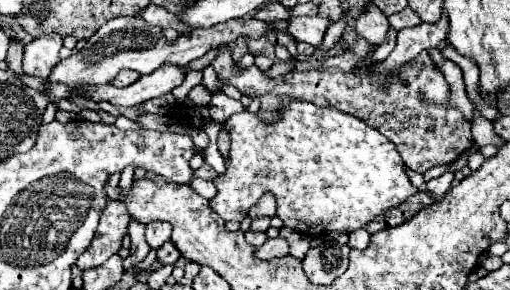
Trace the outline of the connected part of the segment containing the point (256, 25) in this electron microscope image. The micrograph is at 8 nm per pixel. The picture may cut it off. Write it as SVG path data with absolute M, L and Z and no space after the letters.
M116 17L110 19L110 23L106 23L98 33L94 33L94 37L90 37L86 41L86 45L72 53L68 59L62 59L58 65L54 65L50 77L46 79L48 83L64 83L70 89L76 91L84 91L86 85L108 85L112 83L112 79L122 71L122 69L134 69L142 75L154 71L158 65L162 63L178 63L180 67L188 65L190 61L202 57L208 49L218 47L218 45L234 45L240 37L250 37L250 39L260 39L262 35L266 35L266 31L282 31L286 33L294 43L298 44L298 51L304 55L312 55L316 48L302 44L296 41L290 33L288 33L288 21L274 21L274 23L264 23L258 19L232 19L226 23L220 23L218 27L212 27L210 31L190 31L188 35L180 35L174 43L168 43L162 35L160 27L152 27L146 25L144 19L138 17Z

